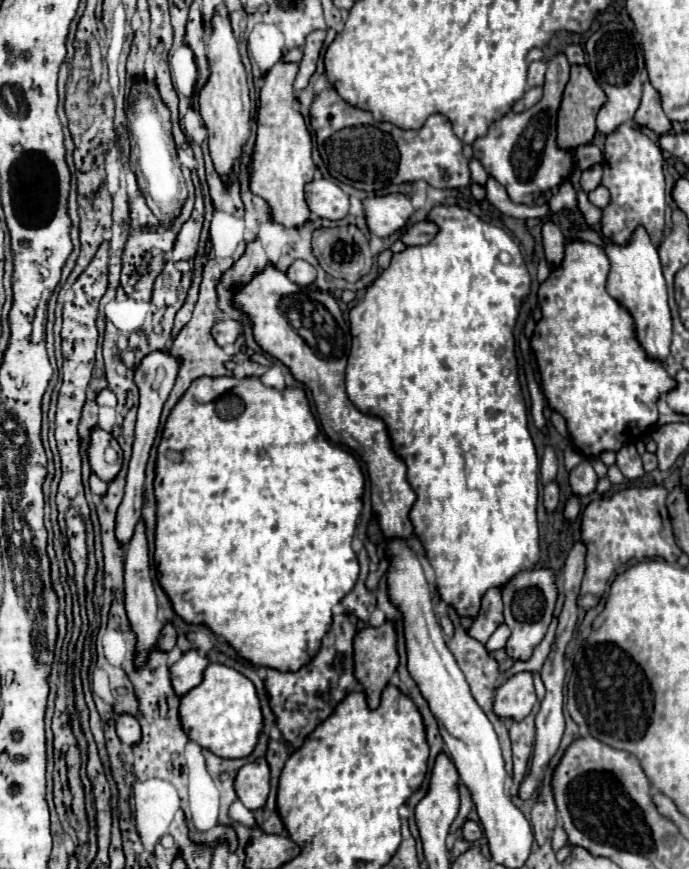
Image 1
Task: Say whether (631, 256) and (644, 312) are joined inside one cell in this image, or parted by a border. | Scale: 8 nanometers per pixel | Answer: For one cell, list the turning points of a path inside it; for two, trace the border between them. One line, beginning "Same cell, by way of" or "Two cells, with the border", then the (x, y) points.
Same cell, by way of (646, 283)

